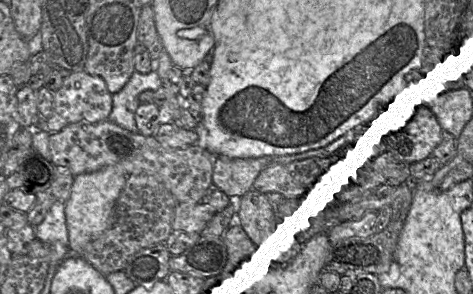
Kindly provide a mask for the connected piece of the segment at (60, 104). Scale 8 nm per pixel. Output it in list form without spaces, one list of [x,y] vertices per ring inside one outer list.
[[[82,70],[71,72],[63,79],[62,87],[54,94],[53,113],[47,119],[50,133],[60,132],[67,126],[79,122],[97,124],[108,120],[113,108],[113,95],[101,77]]]

